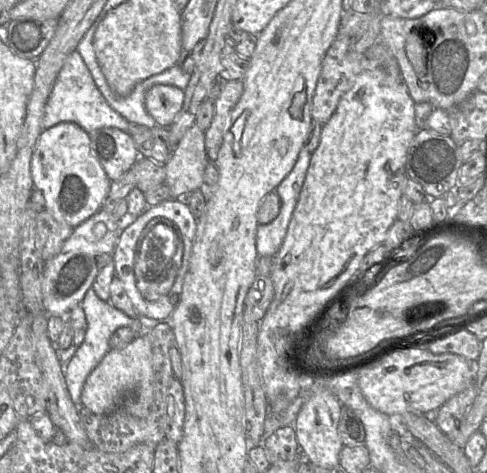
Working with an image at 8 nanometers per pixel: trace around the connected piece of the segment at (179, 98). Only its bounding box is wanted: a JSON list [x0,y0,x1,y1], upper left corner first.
[145,85,184,128]

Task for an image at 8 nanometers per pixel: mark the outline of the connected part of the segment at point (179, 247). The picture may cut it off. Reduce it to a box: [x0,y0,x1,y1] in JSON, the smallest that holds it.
[112,198,197,321]

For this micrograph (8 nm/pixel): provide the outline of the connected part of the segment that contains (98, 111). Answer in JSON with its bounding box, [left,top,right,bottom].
[42,49,131,134]

